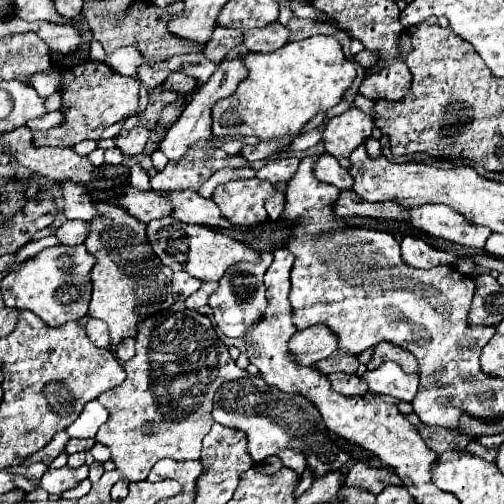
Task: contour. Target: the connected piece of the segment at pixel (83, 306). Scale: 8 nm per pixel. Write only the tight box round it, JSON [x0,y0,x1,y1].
[1,245,95,327]

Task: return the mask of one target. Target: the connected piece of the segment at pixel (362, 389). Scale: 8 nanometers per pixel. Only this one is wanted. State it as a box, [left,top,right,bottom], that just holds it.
[329,373,367,395]

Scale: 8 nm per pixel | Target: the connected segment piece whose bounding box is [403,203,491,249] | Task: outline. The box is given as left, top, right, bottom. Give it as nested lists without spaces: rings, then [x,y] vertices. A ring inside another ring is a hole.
[[[425,203],[409,209],[403,221],[431,237],[477,249],[481,249],[491,235],[491,229],[467,223],[467,219],[463,219],[463,215],[457,215],[457,211],[435,203]]]

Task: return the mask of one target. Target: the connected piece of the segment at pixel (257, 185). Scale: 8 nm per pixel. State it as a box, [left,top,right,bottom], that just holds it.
[213,179,275,227]

